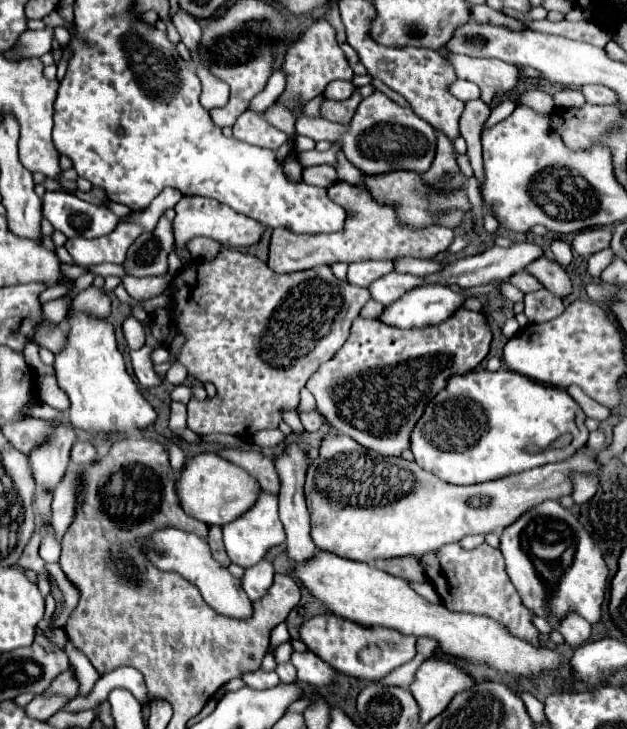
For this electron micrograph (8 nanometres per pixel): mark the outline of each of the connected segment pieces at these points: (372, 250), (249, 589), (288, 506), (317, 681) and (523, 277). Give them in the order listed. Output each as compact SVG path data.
M336 182L328 188L328 196L336 204L342 204L342 208L348 212L346 228L334 234L312 234L312 236L294 234L288 228L276 228L270 238L270 260L268 260L268 266L274 272L290 274L296 270L308 270L322 264L330 266L334 262L350 264L360 260L392 260L400 256L430 260L430 256L444 252L454 240L454 232L450 228L430 226L424 230L410 230L400 226L392 208L378 206L370 194L360 192L352 184Z
M262 560L250 570L244 570L244 576L240 582L252 602L260 600L268 592L268 588L272 586L272 576L274 576L274 568L270 560Z
M296 444L288 446L288 450L276 460L276 470L282 480L282 490L278 496L280 520L282 520L282 526L286 532L286 554L294 564L304 564L306 560L314 558L314 554L316 554L316 546L310 536L310 514L308 514L306 502L304 502L304 474L306 474L308 462L310 462L310 458Z
M292 652L292 664L298 670L298 680L310 686L332 686L336 672L330 664L318 658L314 652Z
M518 272L518 274L514 274L514 276L510 278L510 284L514 284L516 288L520 288L524 294L526 294L526 292L536 292L536 290L542 288L542 284L540 284L534 276L530 276L528 272Z

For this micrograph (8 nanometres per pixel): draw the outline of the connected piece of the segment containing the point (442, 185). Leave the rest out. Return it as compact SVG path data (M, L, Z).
M438 132L438 148L436 148L436 158L430 166L430 170L426 174L422 174L422 178L438 188L438 190L456 190L462 188L466 178L460 172L458 164L456 164L456 152L452 142Z

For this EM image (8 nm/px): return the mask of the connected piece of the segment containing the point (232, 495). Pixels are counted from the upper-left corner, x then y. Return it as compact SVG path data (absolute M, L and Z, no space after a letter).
M198 454L192 460L188 460L186 468L180 472L178 476L178 496L182 502L182 508L194 516L196 520L212 526L224 526L230 520L236 520L238 516L242 516L242 512L248 512L256 500L258 500L258 492L260 492L260 484L254 480L254 476L250 476L248 472L244 472L244 468L228 462L226 458L218 456L218 454Z

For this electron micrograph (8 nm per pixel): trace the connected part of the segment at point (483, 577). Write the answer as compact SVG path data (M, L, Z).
M446 544L438 552L424 554L418 560L448 610L492 616L494 620L510 628L514 636L522 636L524 640L530 640L536 646L540 644L538 630L532 624L534 614L520 602L520 596L514 584L506 576L506 566L504 566L500 550L488 544L480 544L478 548L468 552L468 550L462 550L458 544Z

